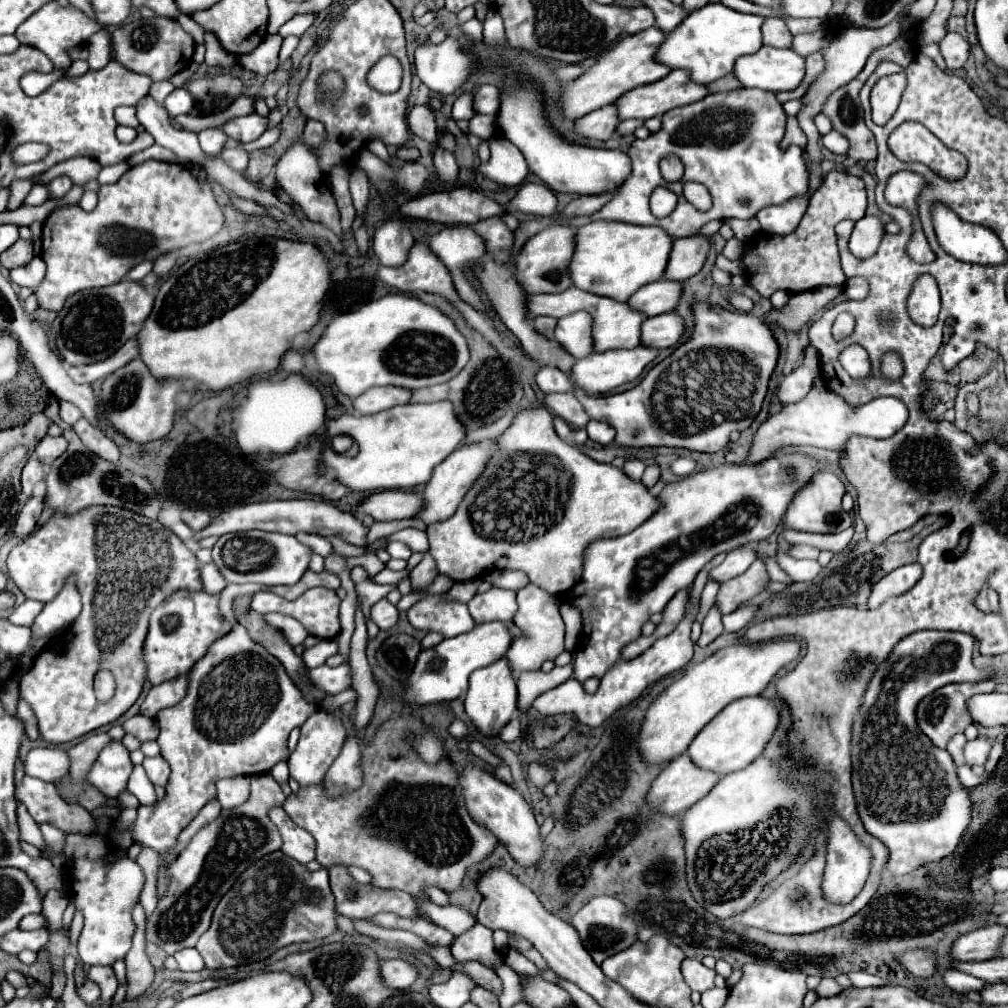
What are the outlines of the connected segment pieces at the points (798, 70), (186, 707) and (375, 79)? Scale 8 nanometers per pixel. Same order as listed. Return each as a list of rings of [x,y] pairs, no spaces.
[[[762,45],[754,55],[742,55],[734,63],[734,75],[744,87],[758,87],[764,91],[788,91],[796,89],[804,79],[804,59],[796,55],[792,49],[778,49],[770,45]]]
[[[234,625],[230,633],[214,641],[208,653],[192,667],[188,695],[174,707],[158,711],[156,719],[160,725],[158,745],[160,755],[170,763],[170,779],[166,783],[166,797],[154,805],[138,807],[138,819],[134,823],[134,839],[142,845],[150,845],[156,853],[170,853],[178,841],[182,829],[198,815],[198,811],[216,797],[216,781],[234,775],[256,775],[270,771],[278,761],[288,759],[286,741],[294,727],[302,723],[318,707],[308,703],[300,689],[288,677],[284,665],[270,655],[260,643],[252,641],[244,625]]]
[[[382,57],[368,73],[368,83],[382,93],[398,91],[401,81],[402,67],[396,57]]]

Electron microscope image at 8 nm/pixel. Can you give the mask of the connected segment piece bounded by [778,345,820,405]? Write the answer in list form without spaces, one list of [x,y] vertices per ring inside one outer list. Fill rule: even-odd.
[[[808,345],[804,349],[804,357],[800,367],[796,367],[790,375],[786,375],[780,383],[778,389],[778,397],[780,401],[786,403],[794,403],[800,401],[812,387],[812,381],[820,377],[820,359],[818,359],[818,351],[816,347]],[[809,387],[809,390],[808,390]]]

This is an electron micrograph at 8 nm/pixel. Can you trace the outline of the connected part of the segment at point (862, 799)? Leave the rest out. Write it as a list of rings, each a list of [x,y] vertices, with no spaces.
[[[918,631],[904,637],[890,657],[878,667],[870,687],[866,691],[864,703],[854,719],[852,731],[852,787],[858,805],[858,815],[864,823],[864,829],[878,837],[888,849],[888,863],[886,869],[892,875],[906,875],[918,869],[924,863],[940,861],[942,857],[950,855],[970,821],[970,797],[960,785],[956,777],[956,765],[948,751],[938,749],[920,729],[916,723],[916,709],[918,703],[930,695],[932,691],[948,685],[948,683],[962,683],[962,681],[980,681],[982,671],[972,665],[972,649],[974,649],[974,635],[970,633],[934,633],[934,631]]]

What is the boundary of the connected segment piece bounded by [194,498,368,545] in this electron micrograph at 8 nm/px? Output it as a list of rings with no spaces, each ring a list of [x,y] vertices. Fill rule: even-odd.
[[[321,498],[274,500],[264,501],[264,503],[250,503],[250,505],[238,505],[238,507],[222,511],[216,519],[212,519],[212,523],[206,529],[202,529],[194,535],[194,541],[200,541],[200,539],[210,537],[210,535],[220,537],[224,533],[246,531],[246,529],[262,529],[262,531],[276,531],[276,533],[290,533],[290,535],[296,535],[300,531],[316,533],[316,535],[322,535],[322,537],[338,535],[346,543],[352,543],[352,545],[366,545],[364,537],[368,533],[368,529],[352,513],[341,511]]]

